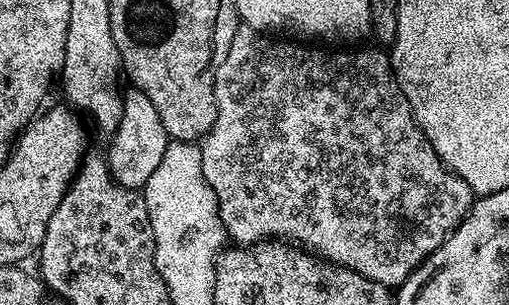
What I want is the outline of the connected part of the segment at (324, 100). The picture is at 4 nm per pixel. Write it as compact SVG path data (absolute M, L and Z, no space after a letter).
M244 23L238 24L237 30L235 31L235 39L231 39L231 51L227 51L227 59L223 59L223 63L219 63L219 67L215 71L215 103L217 104L217 114L215 115L215 123L211 127L211 131L200 142L200 147L201 158L203 159L203 175L207 179L207 183L211 183L211 187L217 196L219 211L221 212L221 218L225 224L225 232L228 240L236 243L238 246L244 247L246 245L258 245L260 241L280 239L286 243L292 243L294 246L300 247L306 251L312 251L318 258L324 259L326 262L332 263L334 266L342 269L355 271L375 283L390 287L399 287L434 251L436 251L436 249L438 249L443 243L443 239L447 239L447 235L453 232L457 224L469 214L469 209L473 205L475 195L471 191L471 187L467 187L467 183L463 183L463 179L459 179L459 175L455 175L441 162L439 155L431 147L427 135L423 135L423 131L418 127L417 121L413 118L409 100L403 95L403 91L397 82L397 77L393 73L391 57L386 50L384 53L381 49L357 49L361 47L317 47L321 49L308 49L305 45L292 45L289 41L292 40L278 39L276 36L266 35L262 30L253 29L251 26Z

